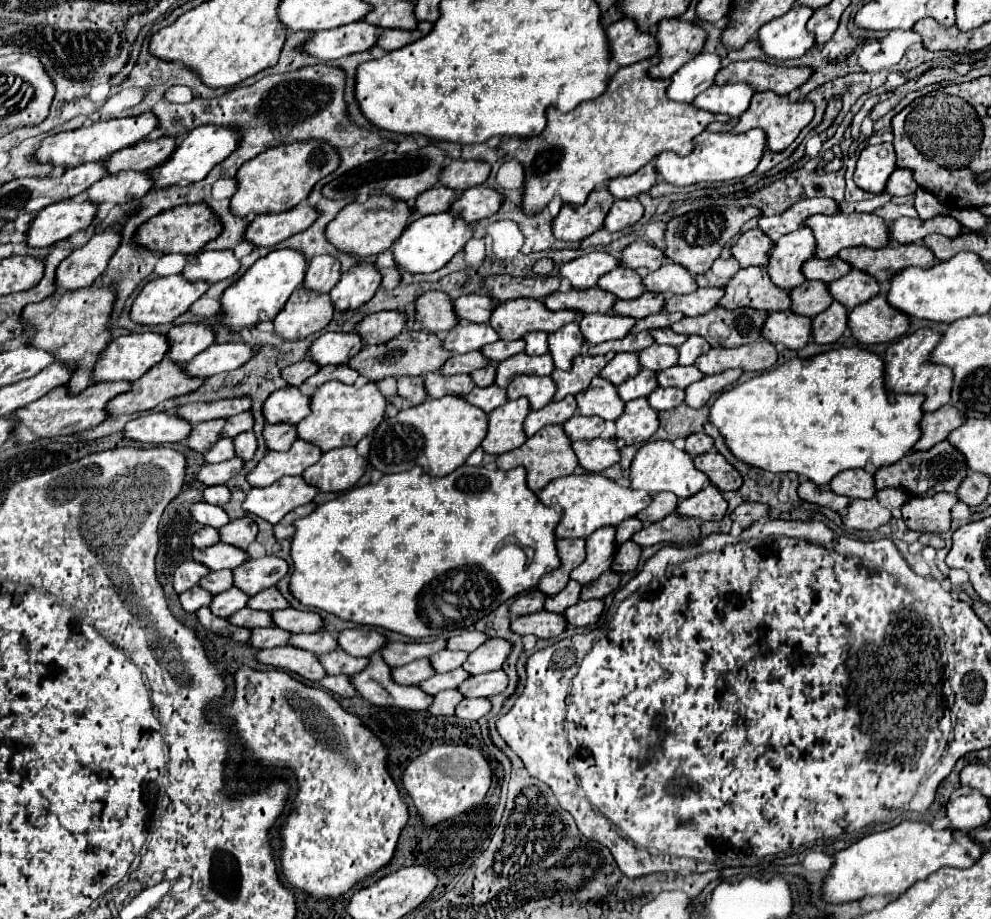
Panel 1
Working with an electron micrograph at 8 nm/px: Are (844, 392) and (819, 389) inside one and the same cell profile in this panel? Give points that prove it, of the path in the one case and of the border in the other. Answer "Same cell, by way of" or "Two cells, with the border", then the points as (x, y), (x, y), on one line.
Same cell, by way of (833, 387)

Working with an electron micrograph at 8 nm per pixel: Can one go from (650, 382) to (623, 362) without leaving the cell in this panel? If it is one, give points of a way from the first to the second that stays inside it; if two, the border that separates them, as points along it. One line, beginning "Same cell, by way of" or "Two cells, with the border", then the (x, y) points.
Two cells, with the border (617, 386), (620, 385), (620, 383), (624, 383), (624, 381), (631, 379), (632, 377), (636, 377), (636, 375), (640, 373), (640, 371), (643, 368)

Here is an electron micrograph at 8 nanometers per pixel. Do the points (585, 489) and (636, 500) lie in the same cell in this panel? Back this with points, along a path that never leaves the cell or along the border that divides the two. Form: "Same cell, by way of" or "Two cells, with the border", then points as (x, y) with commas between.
Same cell, by way of (610, 486)

